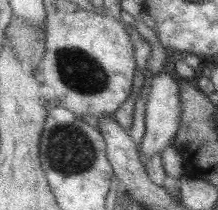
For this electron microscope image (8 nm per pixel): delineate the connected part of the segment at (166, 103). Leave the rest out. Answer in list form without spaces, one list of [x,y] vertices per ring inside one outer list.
[[[169,64],[163,71],[154,74],[151,80],[149,94],[147,95],[144,114],[144,133],[142,134],[137,156],[142,166],[146,170],[146,160],[154,153],[160,153],[171,145],[174,134],[177,133],[181,120],[181,105],[178,97],[177,74],[172,70]]]

